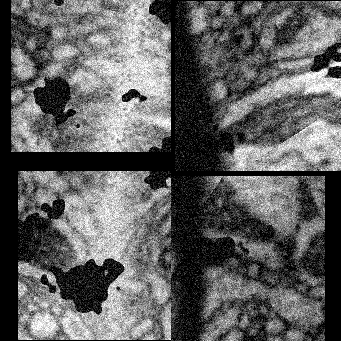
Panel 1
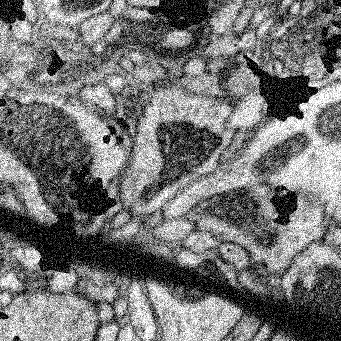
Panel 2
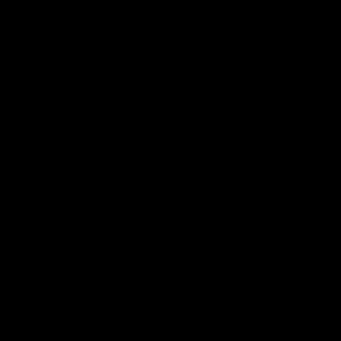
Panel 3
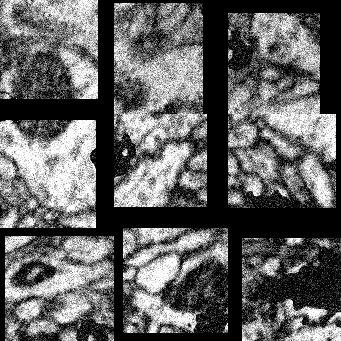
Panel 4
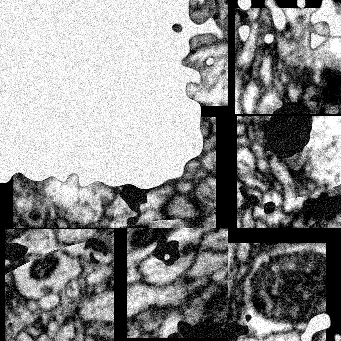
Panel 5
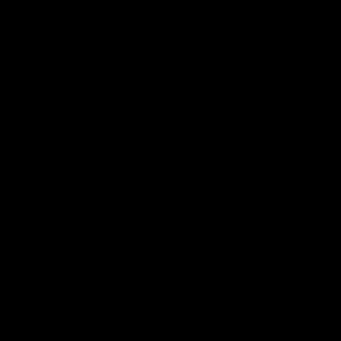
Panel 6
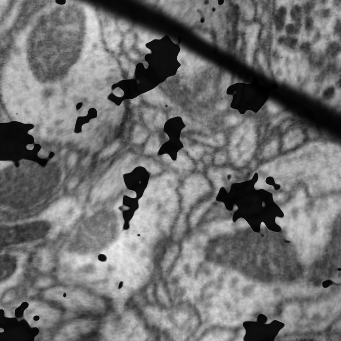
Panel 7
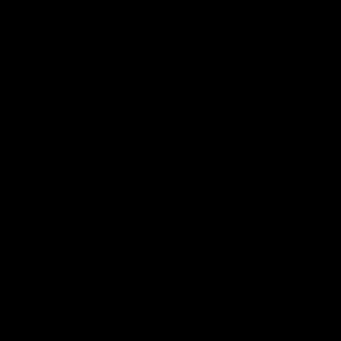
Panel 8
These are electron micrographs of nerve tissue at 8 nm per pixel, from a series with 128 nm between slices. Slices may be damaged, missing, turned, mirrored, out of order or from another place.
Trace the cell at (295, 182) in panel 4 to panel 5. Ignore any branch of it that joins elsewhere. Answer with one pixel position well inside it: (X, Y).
(242, 165)

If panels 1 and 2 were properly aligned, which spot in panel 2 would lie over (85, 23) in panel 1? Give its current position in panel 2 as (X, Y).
(42, 54)

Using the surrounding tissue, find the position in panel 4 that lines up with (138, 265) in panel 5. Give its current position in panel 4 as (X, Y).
(142, 270)

